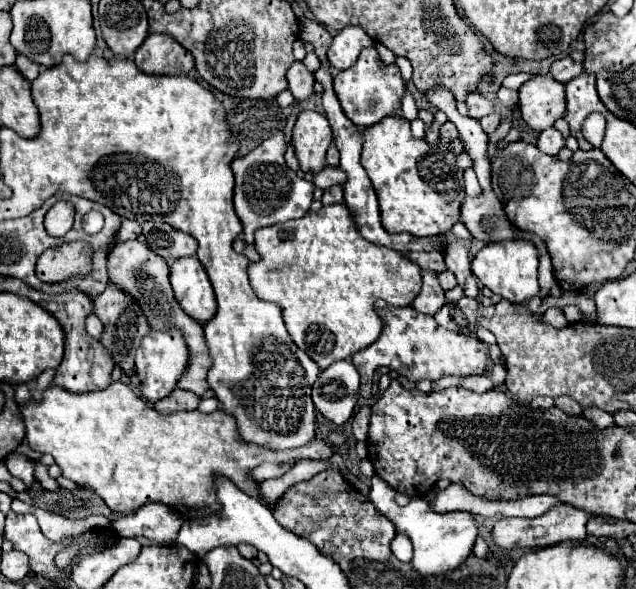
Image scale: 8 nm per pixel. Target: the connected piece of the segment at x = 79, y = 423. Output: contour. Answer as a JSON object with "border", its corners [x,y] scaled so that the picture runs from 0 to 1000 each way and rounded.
{"border":[[[176,649],[167,662],[148,662],[142,669],[110,669],[107,662],[75,655],[69,662],[66,683],[47,679],[41,689],[31,693],[31,699],[41,720],[41,744],[47,750],[47,761],[63,771],[79,771],[94,791],[97,808],[116,815],[123,825],[142,825],[176,869],[189,873],[214,869],[233,852],[255,852],[280,866],[292,879],[336,873],[340,866],[346,866],[346,852],[340,849],[336,832],[340,808],[358,812],[381,835],[415,852],[415,846],[409,842],[409,822],[393,812],[393,798],[399,798],[412,784],[443,788],[465,781],[516,781],[522,774],[519,754],[503,744],[494,744],[481,757],[447,767],[431,767],[415,757],[390,754],[371,744],[377,740],[371,710],[352,696],[340,696],[333,703],[321,703],[314,696],[252,703],[192,649]]]}

